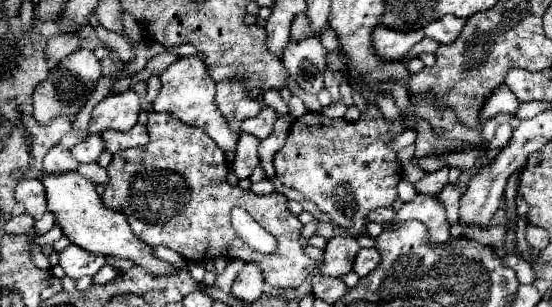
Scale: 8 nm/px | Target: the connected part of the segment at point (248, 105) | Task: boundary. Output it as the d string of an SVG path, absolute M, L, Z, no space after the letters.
M237 76L231 80L217 82L215 102L235 132L239 132L241 120L257 116L265 106L261 98L249 96L249 92L245 90L243 78L237 78Z

